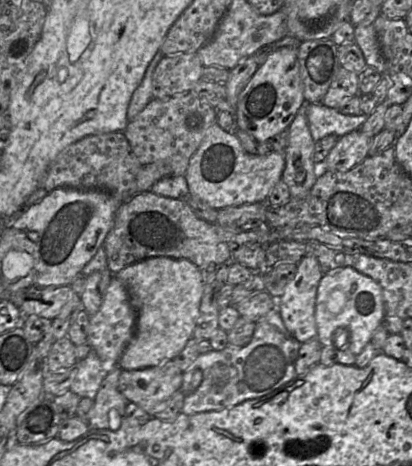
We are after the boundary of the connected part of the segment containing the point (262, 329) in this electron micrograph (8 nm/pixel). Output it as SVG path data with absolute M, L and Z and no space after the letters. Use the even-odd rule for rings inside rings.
M274 308L256 322L251 341L244 347L228 345L221 351L199 354L191 367L199 368L202 381L197 390L185 397L182 413L222 411L247 400L266 396L293 381L295 360L301 343L286 329L278 308Z

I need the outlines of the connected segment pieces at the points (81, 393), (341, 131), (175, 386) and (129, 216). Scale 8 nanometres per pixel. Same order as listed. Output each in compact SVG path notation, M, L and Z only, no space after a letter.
M92 349L88 356L76 363L77 373L70 391L81 398L94 399L100 386L109 372L113 369L104 364Z
M310 103L307 107L307 118L312 138L317 142L328 135L341 137L358 130L368 116L365 114L344 115L337 109L321 103Z
M173 360L155 367L122 370L119 391L128 402L153 415L174 393L180 391L183 373Z
M146 191L122 203L102 248L106 252L108 269L116 274L133 263L152 257L187 259L198 268L209 264L221 266L228 264L233 251L242 245L269 245L276 241L276 231L267 224L246 232L233 232L217 223L200 219L185 199L163 197Z

